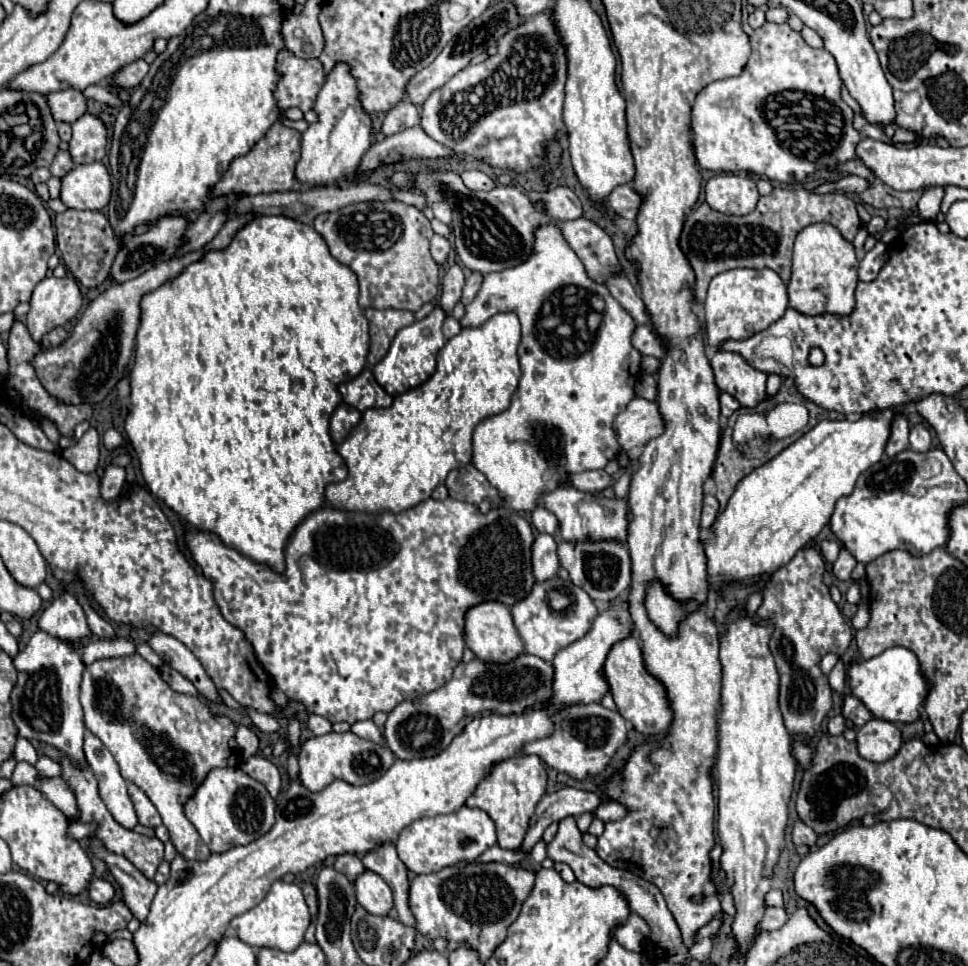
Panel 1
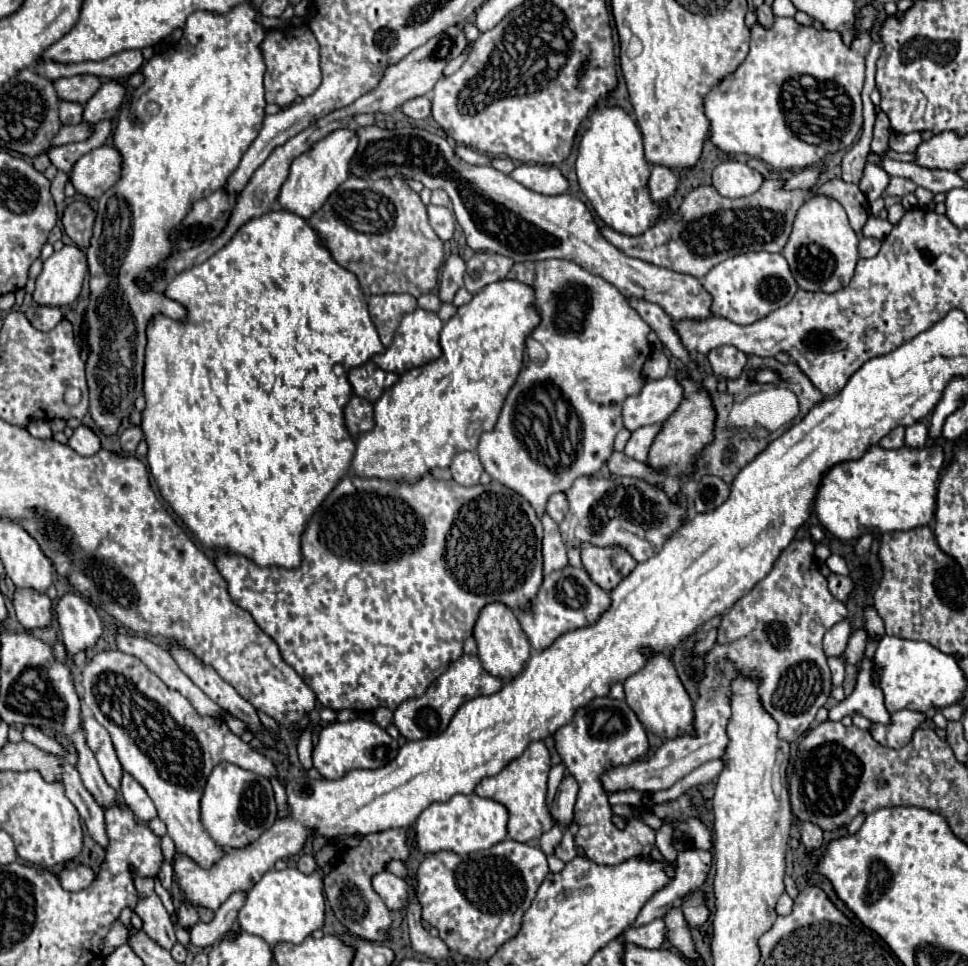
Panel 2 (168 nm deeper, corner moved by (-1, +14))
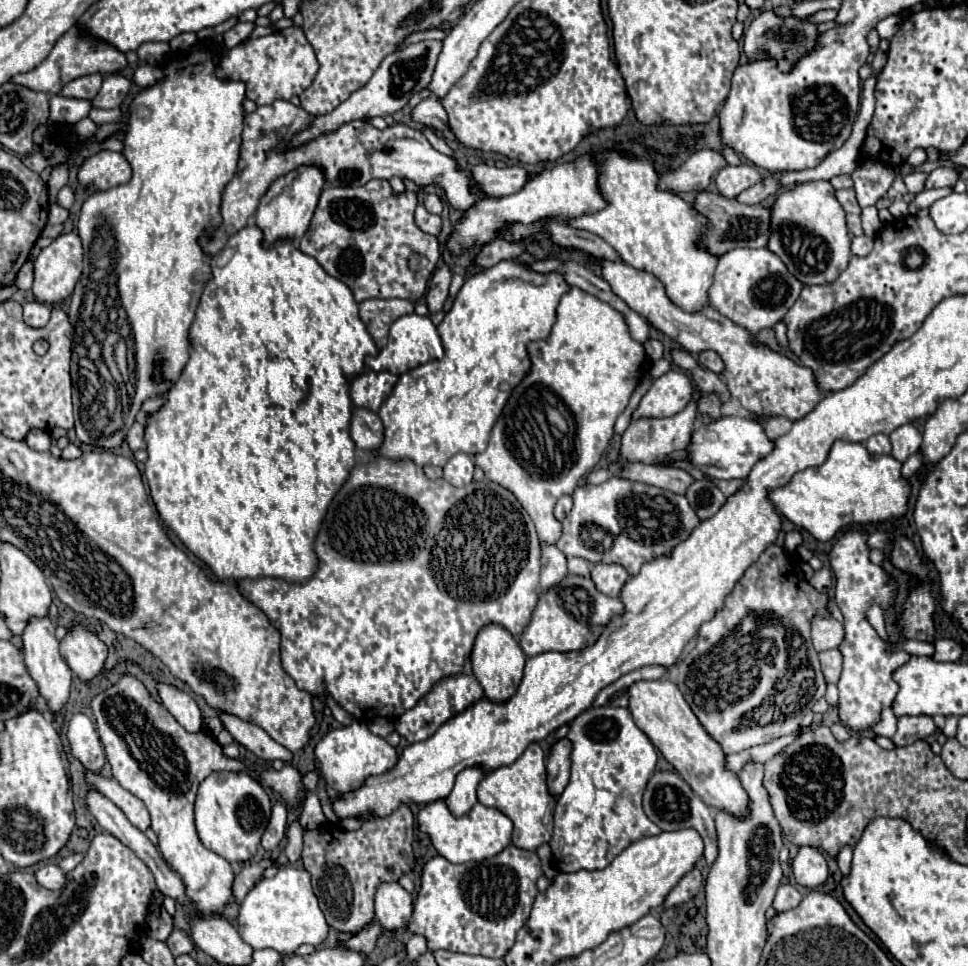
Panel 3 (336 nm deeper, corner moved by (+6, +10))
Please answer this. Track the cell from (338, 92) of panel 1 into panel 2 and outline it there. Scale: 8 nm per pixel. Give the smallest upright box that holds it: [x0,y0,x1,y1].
[279,129,357,219]

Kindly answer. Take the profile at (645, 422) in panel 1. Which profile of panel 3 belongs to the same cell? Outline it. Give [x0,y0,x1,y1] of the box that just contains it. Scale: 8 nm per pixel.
[632,369,692,419]

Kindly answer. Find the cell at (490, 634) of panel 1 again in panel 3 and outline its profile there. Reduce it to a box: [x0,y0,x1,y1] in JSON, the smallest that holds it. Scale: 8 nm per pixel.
[470,623,526,703]

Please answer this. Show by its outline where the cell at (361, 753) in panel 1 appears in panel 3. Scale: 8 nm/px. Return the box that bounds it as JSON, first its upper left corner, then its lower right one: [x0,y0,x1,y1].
[314,721,398,793]

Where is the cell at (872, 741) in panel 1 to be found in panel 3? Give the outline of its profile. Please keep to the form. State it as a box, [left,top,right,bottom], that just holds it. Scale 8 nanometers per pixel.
[892,717,936,747]

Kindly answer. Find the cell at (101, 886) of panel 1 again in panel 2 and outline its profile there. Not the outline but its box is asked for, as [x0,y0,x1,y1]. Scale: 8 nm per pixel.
[57,865,95,891]

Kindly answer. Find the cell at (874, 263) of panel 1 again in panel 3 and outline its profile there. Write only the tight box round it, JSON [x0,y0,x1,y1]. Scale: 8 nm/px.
[852,235,874,257]

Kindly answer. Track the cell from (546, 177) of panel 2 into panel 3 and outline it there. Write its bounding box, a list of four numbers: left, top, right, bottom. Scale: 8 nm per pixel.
[472,165,530,197]

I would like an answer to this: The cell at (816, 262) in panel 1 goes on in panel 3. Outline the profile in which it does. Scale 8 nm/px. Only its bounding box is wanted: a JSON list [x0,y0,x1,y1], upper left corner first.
[768,181,852,285]

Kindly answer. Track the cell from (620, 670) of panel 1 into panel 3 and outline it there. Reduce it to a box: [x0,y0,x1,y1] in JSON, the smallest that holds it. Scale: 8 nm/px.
[628,681,748,815]

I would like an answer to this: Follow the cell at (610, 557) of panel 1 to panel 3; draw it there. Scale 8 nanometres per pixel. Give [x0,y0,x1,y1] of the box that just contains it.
[590,563,630,597]

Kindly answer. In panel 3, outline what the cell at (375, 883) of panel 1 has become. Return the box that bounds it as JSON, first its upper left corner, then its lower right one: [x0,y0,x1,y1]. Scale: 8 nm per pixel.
[376,883,412,931]

